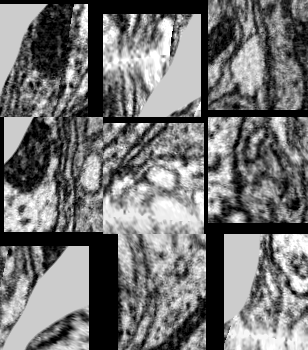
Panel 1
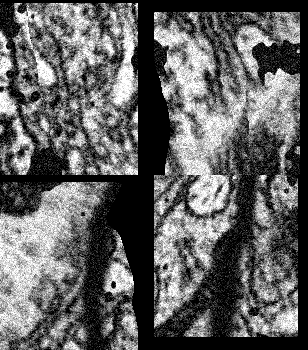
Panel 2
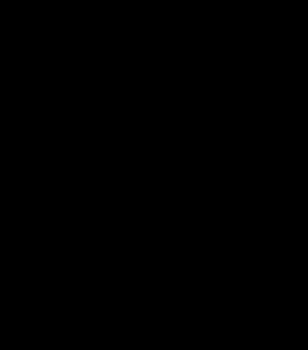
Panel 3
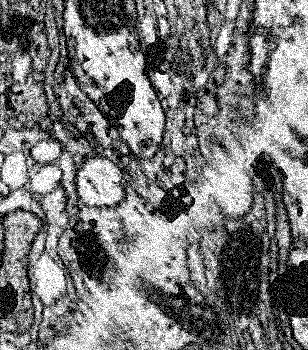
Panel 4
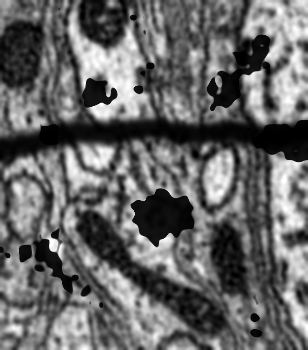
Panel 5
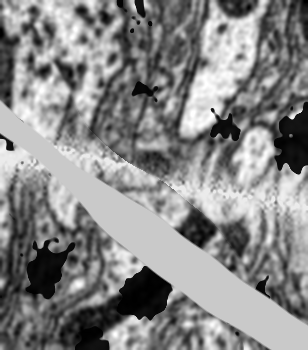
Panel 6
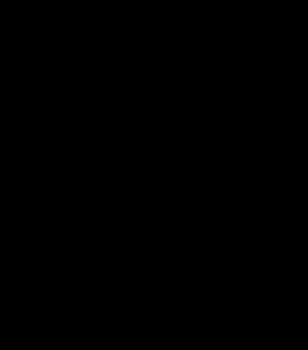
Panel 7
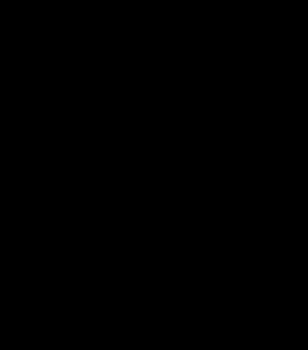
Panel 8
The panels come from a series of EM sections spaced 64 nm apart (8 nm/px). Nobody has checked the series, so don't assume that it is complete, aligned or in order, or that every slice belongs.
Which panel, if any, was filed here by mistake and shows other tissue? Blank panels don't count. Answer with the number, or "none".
none

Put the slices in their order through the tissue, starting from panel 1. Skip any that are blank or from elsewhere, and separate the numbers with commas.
1, 2, 4, 5, 6

